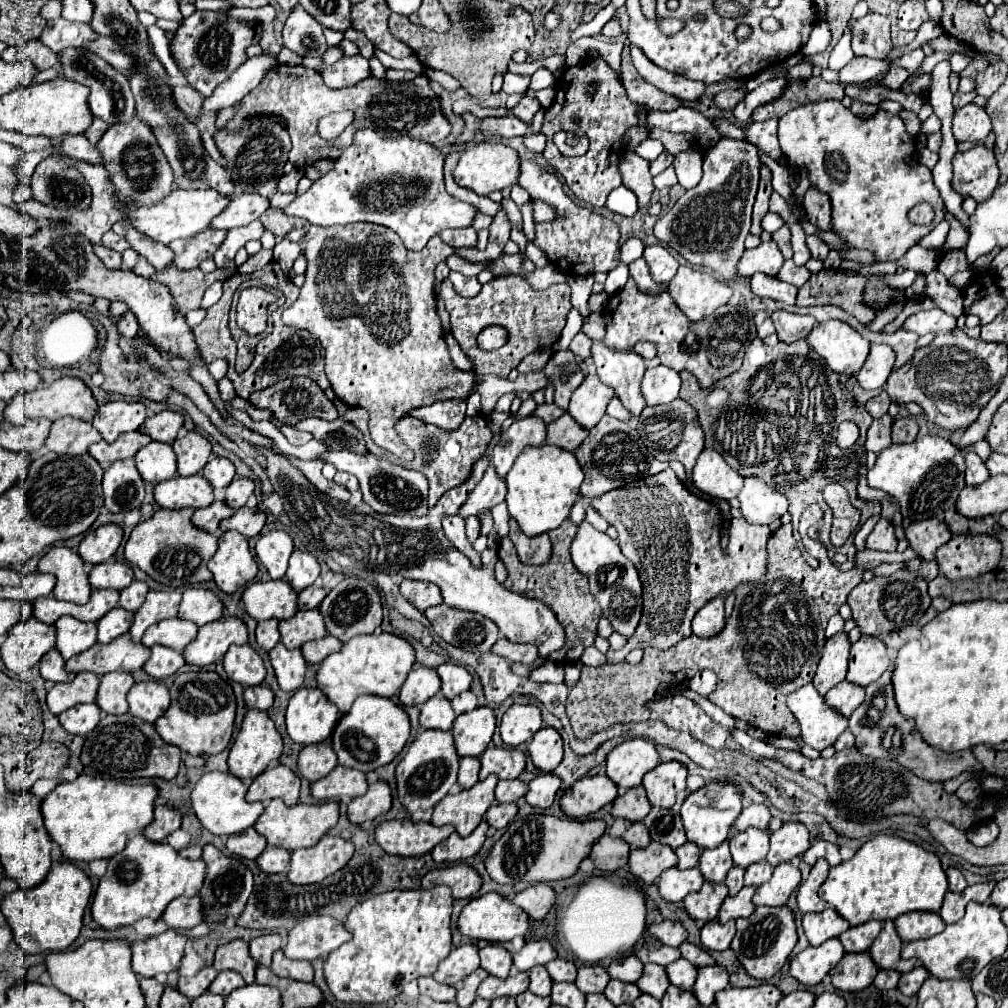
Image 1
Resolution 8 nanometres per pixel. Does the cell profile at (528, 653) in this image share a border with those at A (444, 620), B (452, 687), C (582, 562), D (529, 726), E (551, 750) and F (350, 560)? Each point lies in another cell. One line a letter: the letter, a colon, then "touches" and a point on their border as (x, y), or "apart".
A: touches (494, 643)
B: apart
C: apart
D: apart
E: apart
F: touches (520, 643)

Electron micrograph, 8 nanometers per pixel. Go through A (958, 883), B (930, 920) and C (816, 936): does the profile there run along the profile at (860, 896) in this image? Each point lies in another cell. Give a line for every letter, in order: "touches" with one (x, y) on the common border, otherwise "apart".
A: touches (947, 880)
B: touches (915, 911)
C: touches (840, 915)

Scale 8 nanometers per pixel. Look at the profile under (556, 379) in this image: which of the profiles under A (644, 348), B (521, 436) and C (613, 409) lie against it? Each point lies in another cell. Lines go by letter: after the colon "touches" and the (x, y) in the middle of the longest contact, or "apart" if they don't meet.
A: apart
B: apart
C: apart

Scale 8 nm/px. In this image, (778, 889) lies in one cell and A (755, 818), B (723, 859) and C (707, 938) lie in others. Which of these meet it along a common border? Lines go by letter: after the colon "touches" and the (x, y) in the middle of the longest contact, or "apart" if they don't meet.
A: apart
B: apart
C: apart

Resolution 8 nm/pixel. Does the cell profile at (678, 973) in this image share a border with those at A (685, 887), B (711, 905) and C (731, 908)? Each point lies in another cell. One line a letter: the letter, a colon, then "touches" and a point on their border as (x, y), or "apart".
A: apart
B: apart
C: apart

